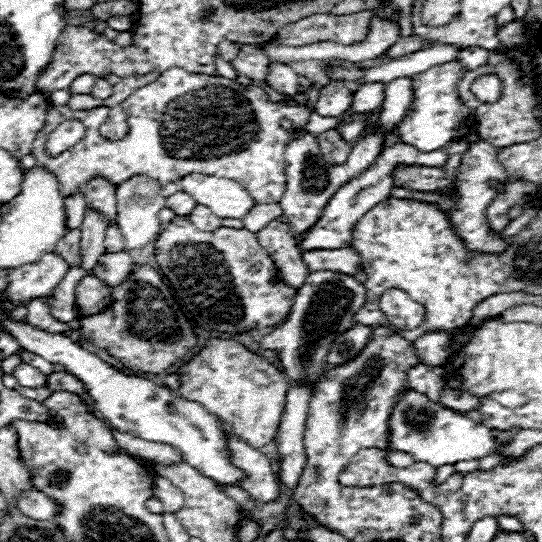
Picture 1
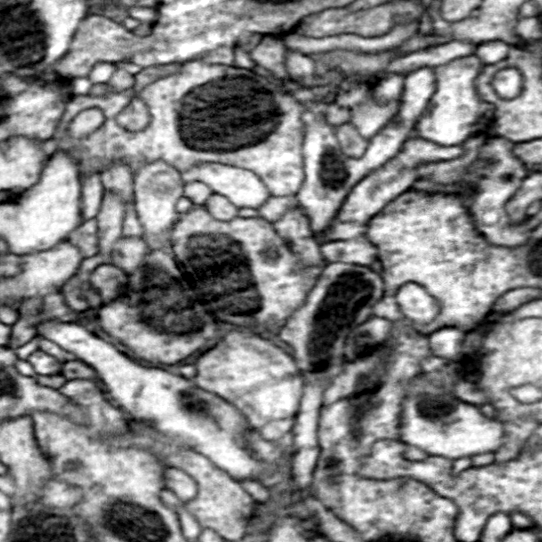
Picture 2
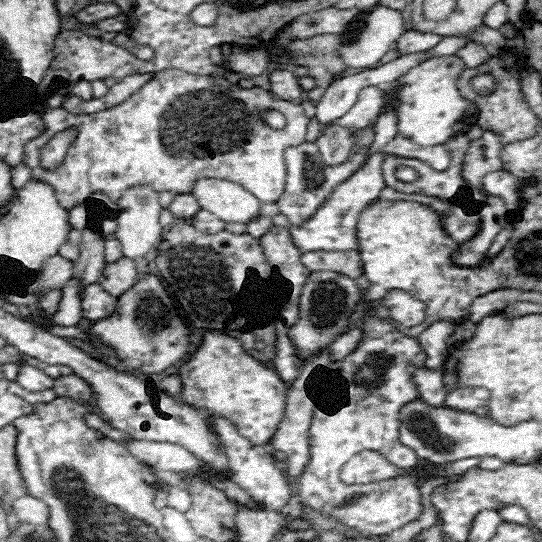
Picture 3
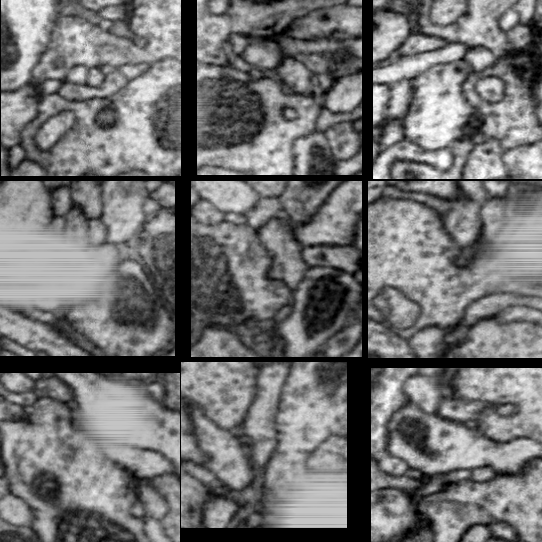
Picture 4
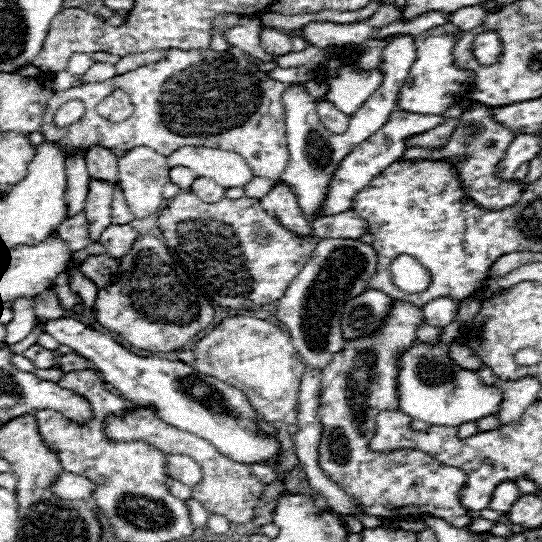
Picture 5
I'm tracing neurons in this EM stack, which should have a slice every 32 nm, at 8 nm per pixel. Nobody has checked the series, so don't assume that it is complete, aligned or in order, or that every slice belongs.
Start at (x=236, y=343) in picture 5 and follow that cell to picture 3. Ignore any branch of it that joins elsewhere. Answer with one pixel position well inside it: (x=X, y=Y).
(x=220, y=378)

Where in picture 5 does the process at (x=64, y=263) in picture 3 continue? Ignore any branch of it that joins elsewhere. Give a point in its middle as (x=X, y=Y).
(x=33, y=270)

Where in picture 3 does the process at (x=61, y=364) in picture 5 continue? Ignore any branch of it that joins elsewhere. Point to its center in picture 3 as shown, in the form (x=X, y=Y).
(x=72, y=387)

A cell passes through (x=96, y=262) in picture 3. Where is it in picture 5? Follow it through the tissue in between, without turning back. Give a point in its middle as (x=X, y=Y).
(x=98, y=206)

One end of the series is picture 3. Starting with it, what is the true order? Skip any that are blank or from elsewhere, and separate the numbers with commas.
3, 4, 1, 2, 5

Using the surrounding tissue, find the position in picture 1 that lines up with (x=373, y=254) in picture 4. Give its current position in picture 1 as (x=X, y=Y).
(x=378, y=257)

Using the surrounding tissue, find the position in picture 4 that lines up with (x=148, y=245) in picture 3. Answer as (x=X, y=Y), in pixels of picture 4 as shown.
(x=132, y=234)

